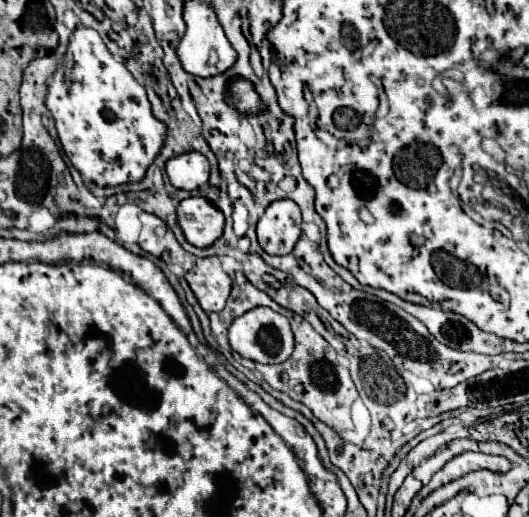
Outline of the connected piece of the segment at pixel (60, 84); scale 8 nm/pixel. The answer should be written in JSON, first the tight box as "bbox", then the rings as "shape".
{"bbox":[45,28,165,186],"shape":[[[75,28],[63,64],[47,86],[45,104],[71,164],[99,186],[139,182],[163,146],[165,126],[155,120],[145,88],[111,56],[93,28]]]}

